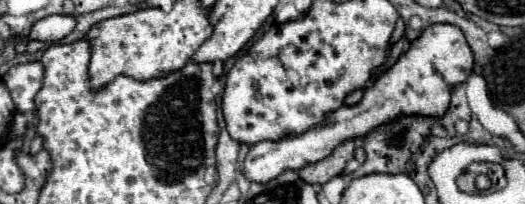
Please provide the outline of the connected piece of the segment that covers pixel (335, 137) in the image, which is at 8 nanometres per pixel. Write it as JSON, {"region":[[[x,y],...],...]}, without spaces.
{"region":[[[432,24],[420,38],[410,42],[406,54],[386,70],[374,84],[364,92],[364,98],[356,106],[342,106],[322,118],[314,128],[306,130],[302,136],[286,136],[282,140],[262,140],[254,144],[244,160],[244,176],[250,182],[270,182],[286,170],[300,170],[306,164],[314,164],[326,158],[338,144],[348,138],[362,138],[372,128],[390,122],[406,114],[422,116],[442,116],[450,106],[452,88],[472,74],[472,50],[458,26],[452,24]]]}

